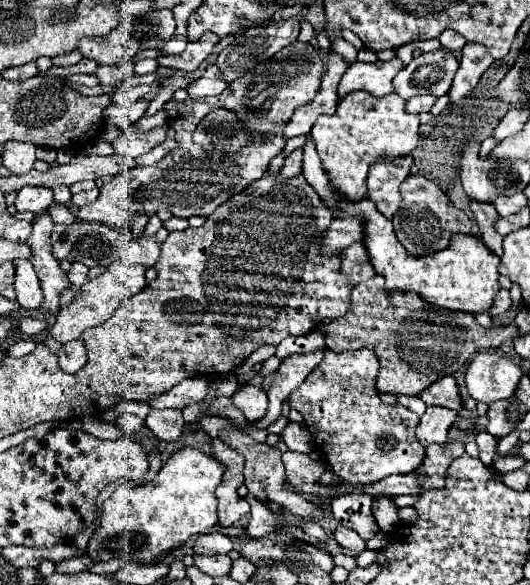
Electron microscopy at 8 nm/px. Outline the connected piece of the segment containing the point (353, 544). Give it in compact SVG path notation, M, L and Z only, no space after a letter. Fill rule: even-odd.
M338 526L334 534L336 534L336 542L338 542L340 546L344 546L346 550L354 552L356 556L366 550L366 542L360 538L358 532L354 532L354 530L350 530L350 528L344 528L344 526Z

